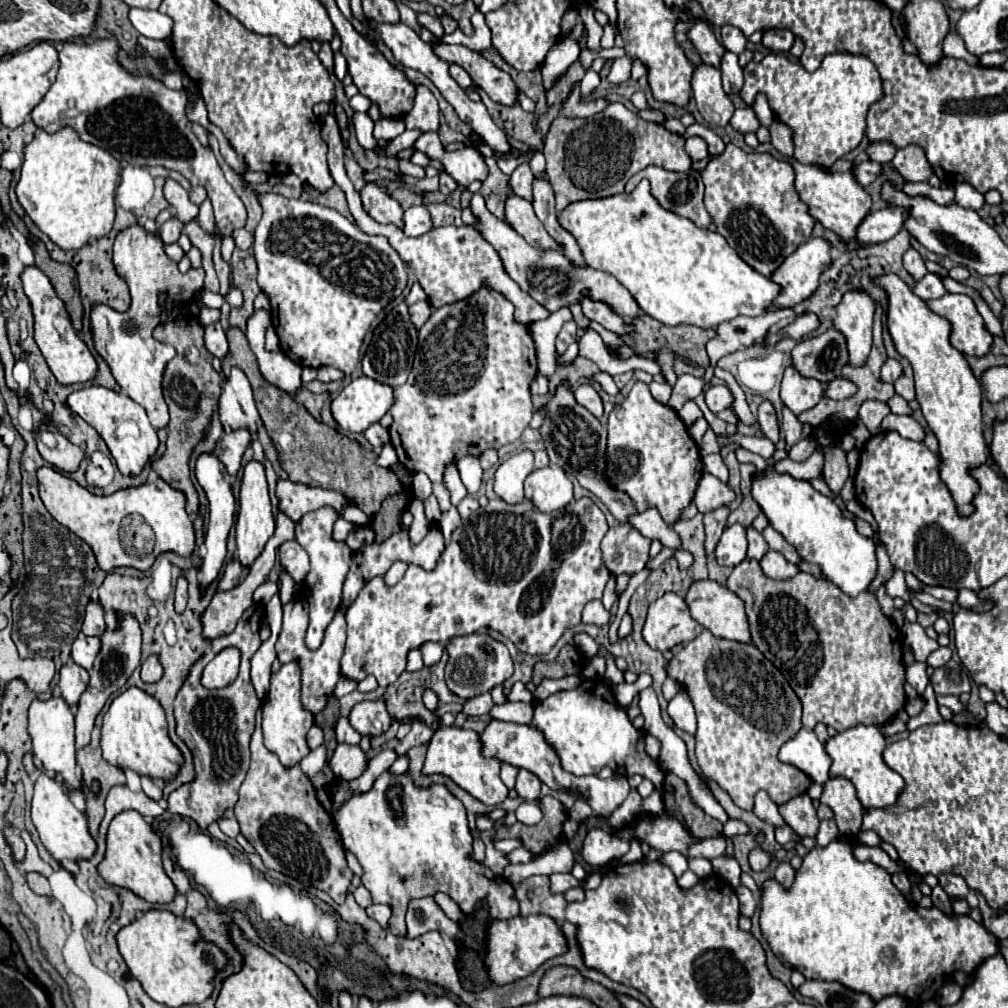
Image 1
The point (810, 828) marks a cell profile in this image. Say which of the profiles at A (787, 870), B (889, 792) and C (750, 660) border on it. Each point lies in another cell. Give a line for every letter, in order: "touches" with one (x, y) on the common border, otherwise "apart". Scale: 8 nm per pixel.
A: apart
B: apart
C: touches (792, 798)

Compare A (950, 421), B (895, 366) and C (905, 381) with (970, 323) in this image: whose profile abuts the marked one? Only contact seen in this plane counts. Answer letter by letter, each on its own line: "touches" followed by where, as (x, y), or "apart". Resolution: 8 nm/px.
A: touches (950, 325)
B: apart
C: apart

